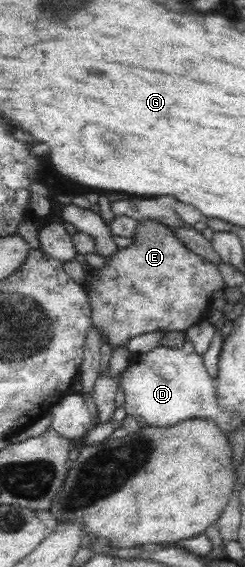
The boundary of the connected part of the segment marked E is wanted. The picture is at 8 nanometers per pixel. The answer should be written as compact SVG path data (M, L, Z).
M152 219L137 222L133 244L105 258L105 266L101 270L93 270L91 278L87 278L86 293L93 312L90 316L92 326L99 331L100 340L106 340L111 349L125 347L134 336L150 332L185 332L207 318L211 293L226 288L218 266L199 258L171 230L168 225Z

